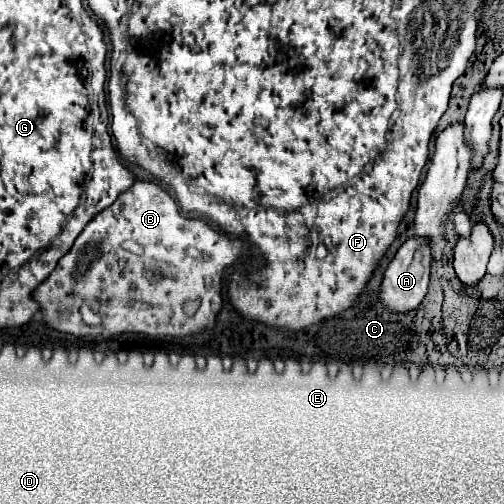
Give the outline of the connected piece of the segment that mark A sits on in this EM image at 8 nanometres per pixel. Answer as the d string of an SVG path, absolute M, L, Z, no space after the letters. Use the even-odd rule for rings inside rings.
M411 236L409 240L405 240L401 244L401 248L397 250L397 254L393 256L389 268L385 270L385 278L383 278L381 294L379 294L381 302L391 312L397 312L397 314L403 314L403 312L409 312L409 310L417 308L421 304L421 300L425 298L425 294L427 294L431 262L433 262L433 256L431 256L429 240L419 238L419 236Z

